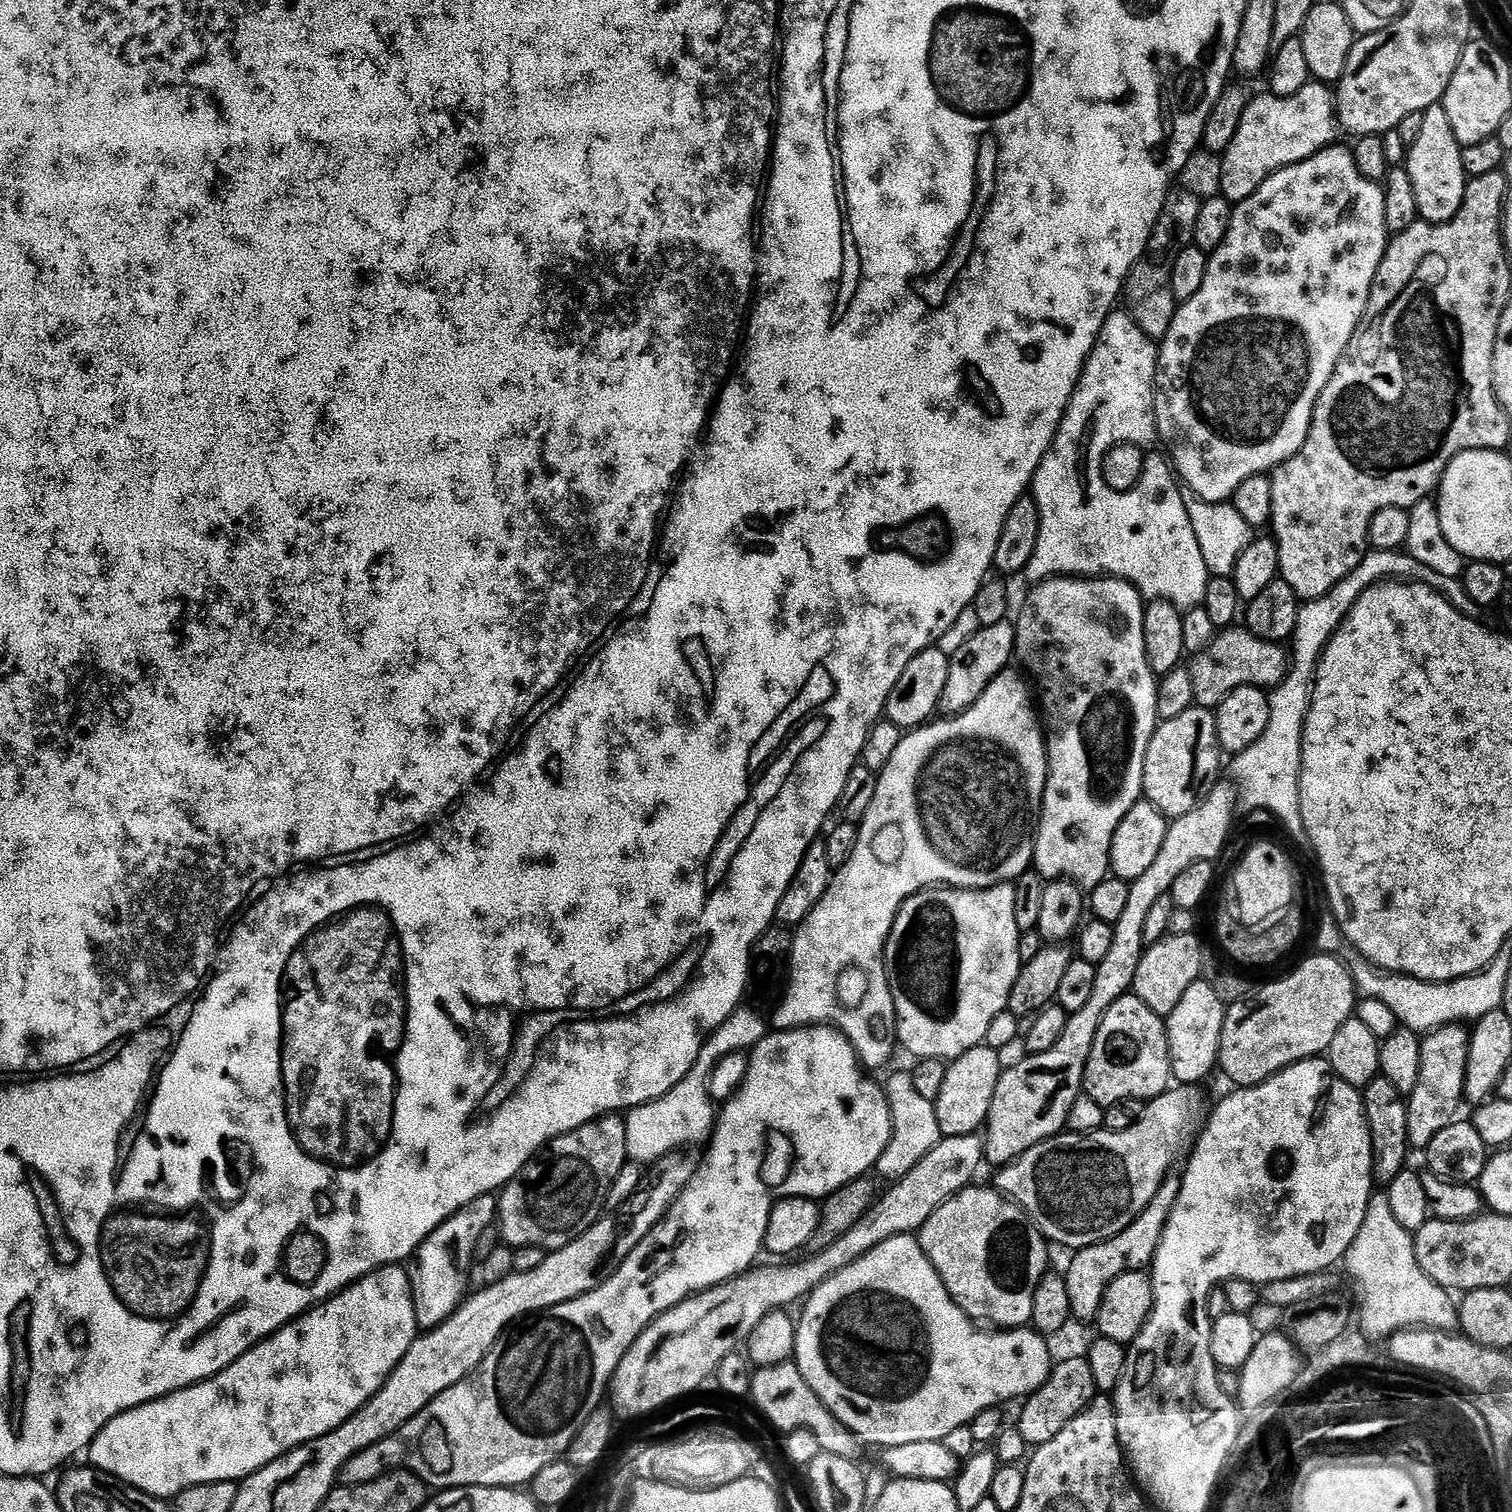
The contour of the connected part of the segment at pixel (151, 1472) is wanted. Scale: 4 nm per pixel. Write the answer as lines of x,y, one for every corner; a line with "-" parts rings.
387,1264
370,1274
366,1274
353,1284
349,1284
347,1288
343,1288
341,1292
337,1292
336,1295
325,1300
323,1304
308,1309
298,1319
292,1320
286,1326
279,1328
273,1336
259,1340
249,1352
242,1354
233,1364
226,1366
216,1376
210,1377
209,1380
203,1380
200,1384
192,1384
189,1388
172,1392
168,1396
151,1400
142,1406
118,1414
88,1445
86,1449
87,1463
106,1474
118,1477
122,1482
126,1482
146,1494
161,1498
175,1498
190,1486
198,1486
199,1484
222,1482
223,1480
243,1482
258,1470
262,1470
270,1462
277,1460
279,1456
293,1452
294,1449
300,1448
303,1444
308,1444
312,1440
322,1438
338,1426
345,1424
363,1404
367,1404
370,1397
375,1396
380,1391
380,1387
388,1381
388,1375
396,1369
398,1362
402,1362
406,1350
410,1350
410,1346
416,1341
417,1335
416,1311
414,1310
412,1278
409,1269
399,1264

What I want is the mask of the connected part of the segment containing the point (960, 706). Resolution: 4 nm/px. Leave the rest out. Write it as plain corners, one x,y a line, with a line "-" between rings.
1011,619
998,622
994,626
985,628
977,627
976,633
969,640
964,640
960,644
960,649
951,653
948,662
948,673
946,674
946,686
942,690
939,711
945,717
957,716
959,712
965,712
994,682
998,673
1005,671
1009,667
1008,663
1013,663
1016,650
1016,626

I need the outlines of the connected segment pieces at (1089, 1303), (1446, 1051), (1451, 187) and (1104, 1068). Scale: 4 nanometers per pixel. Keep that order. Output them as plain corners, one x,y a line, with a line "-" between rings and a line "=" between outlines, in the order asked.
1165,1182
1158,1194
1150,1197
1146,1210
1142,1210
1142,1214
1138,1214
1138,1218
1134,1218
1134,1222
1130,1222
1130,1226
1126,1226
1122,1234
1104,1240
1101,1244
1091,1244
1089,1248
1079,1249
1073,1255
1076,1257
1069,1262
1068,1272
1065,1271
1063,1277
1066,1290
1070,1294
1070,1310
1077,1321
1095,1321
1102,1298
1110,1282
1114,1282
1114,1278
1118,1278
1124,1272
1139,1272
1151,1265
1160,1245
1162,1230
1170,1218
1179,1193
1179,1183
=
1455,1023
1436,1028
1421,1041
1422,1059
1418,1083
1406,1102
1408,1143
1413,1149
1427,1149
1434,1135
1455,1121
1458,1100
1462,1100
1465,1093
1470,1037
1467,1027
=
1443,103
1430,106
1423,114
1422,131
1406,152
1408,180
1412,183
1412,196
1420,211
1419,219
1430,224
1444,224
1458,214
1469,177
1463,168
1462,146
1458,138
1454,138
1454,129
1450,127
=
1134,994
1118,998
1110,1010
1106,1010
1096,1031
1094,1046
1084,1071
1083,1091
1094,1098
1094,1102
1111,1106
1123,1100
1147,1102
1167,1092
1172,1083
1165,1021

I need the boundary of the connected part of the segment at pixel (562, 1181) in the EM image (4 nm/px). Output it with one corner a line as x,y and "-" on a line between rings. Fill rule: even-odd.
597,1116
578,1130
550,1140
528,1165
505,1184
498,1196
498,1228
505,1245
513,1249
538,1246
555,1250
574,1242
605,1215
608,1191
629,1163
625,1117

